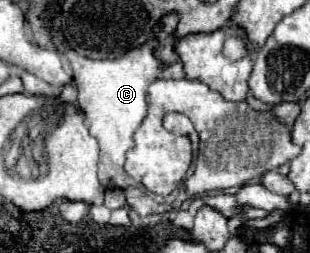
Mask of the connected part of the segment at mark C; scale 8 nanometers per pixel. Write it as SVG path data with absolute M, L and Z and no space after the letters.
M151 39L145 45L125 53L119 59L105 59L93 61L85 59L77 53L69 51L69 59L75 71L75 85L79 89L79 107L87 119L91 135L99 141L101 159L99 159L99 181L105 189L127 189L135 185L135 181L125 173L125 153L135 145L133 133L141 127L143 119L147 117L147 87L155 79L185 79L183 65L175 63L169 67L161 67L153 51L157 49L157 41Z

